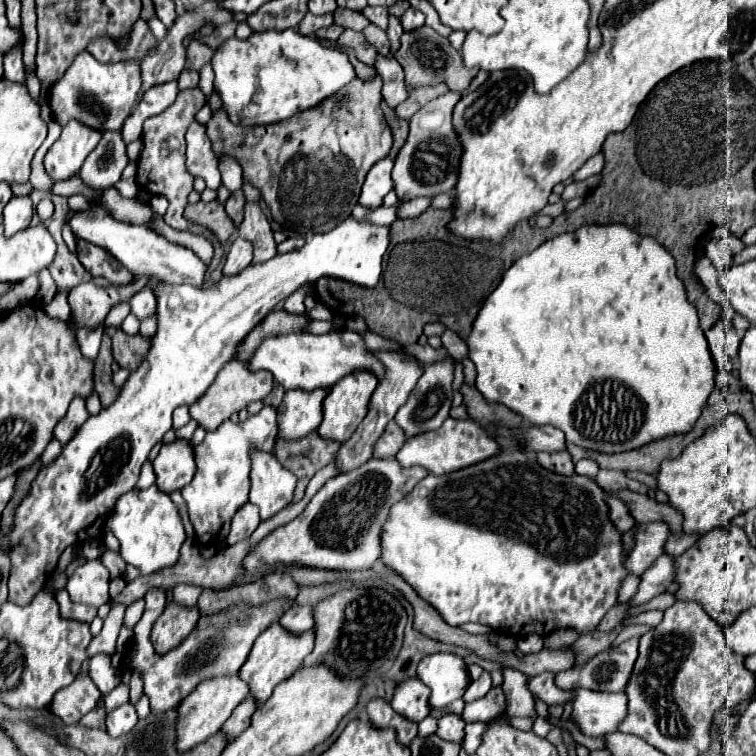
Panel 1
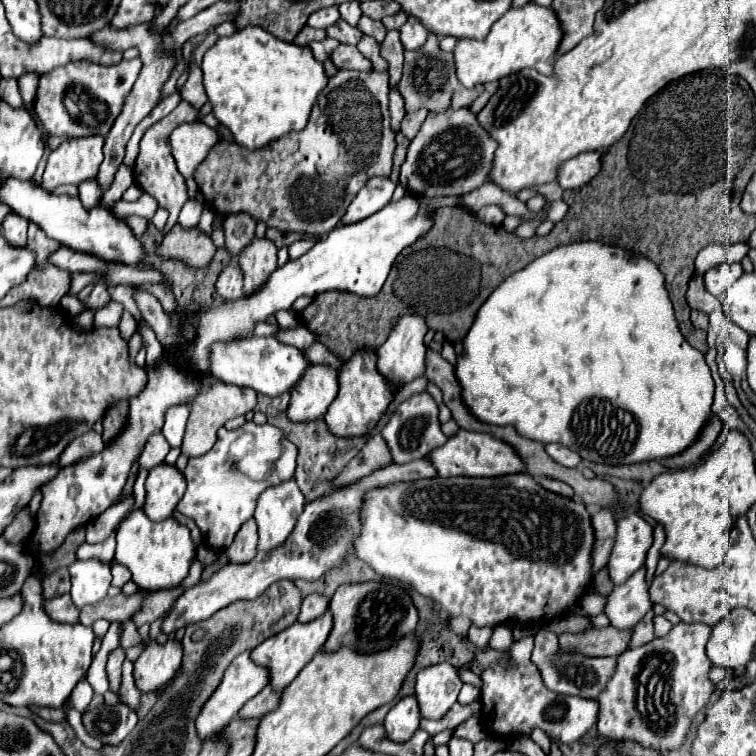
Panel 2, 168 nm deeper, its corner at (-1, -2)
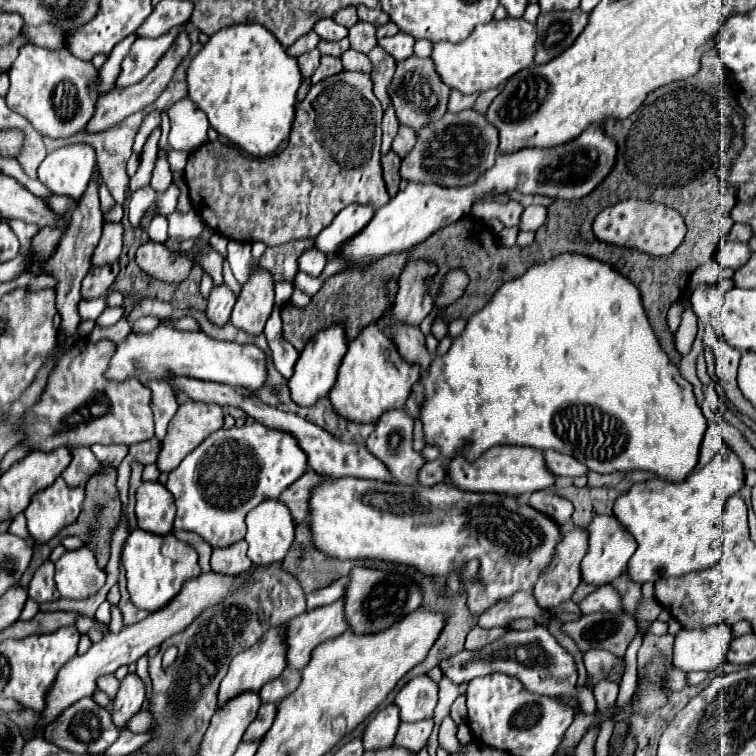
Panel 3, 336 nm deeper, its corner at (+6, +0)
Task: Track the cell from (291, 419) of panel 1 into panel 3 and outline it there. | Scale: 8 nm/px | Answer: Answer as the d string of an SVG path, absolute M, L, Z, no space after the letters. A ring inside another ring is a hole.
M333 326L315 334L315 338L311 338L311 342L301 352L295 364L295 374L289 378L289 390L291 390L293 402L299 406L315 406L315 402L325 398L335 384L337 370L341 366L341 358L345 352L347 352L347 344L345 344L345 332L341 326Z

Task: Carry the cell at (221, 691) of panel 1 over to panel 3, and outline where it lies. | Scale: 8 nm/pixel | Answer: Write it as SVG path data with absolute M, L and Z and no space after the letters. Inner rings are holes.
M279 626L279 628L275 628L275 630L269 630L267 634L263 634L263 638L255 644L255 646L251 646L251 648L247 648L247 650L243 650L243 652L239 652L233 660L231 660L231 664L229 664L229 670L227 670L227 674L225 674L225 678L223 678L223 682L221 682L221 688L219 688L219 706L223 704L223 702L229 702L229 700L233 700L233 698L237 698L237 696L241 696L243 692L259 692L261 690L261 686L263 684L267 684L267 682L271 682L273 678L277 678L283 670L285 670L285 644L283 644L283 626Z

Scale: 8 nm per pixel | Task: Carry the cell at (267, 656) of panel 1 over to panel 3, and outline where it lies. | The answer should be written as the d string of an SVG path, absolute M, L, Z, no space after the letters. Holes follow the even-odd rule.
M343 600L291 618L285 624L287 668L303 670L311 660L315 646L337 638L347 628L349 626L343 618Z

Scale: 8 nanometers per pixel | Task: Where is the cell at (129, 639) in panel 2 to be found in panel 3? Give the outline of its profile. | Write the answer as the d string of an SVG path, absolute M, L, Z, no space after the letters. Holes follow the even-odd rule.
M81 616L77 620L77 630L79 632L89 632L89 630L99 630L101 634L109 634L109 626L99 622L97 618L89 618L89 616Z

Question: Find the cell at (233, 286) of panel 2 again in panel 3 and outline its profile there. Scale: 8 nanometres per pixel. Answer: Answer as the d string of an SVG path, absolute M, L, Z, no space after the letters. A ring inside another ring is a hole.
M227 284L213 286L209 294L209 304L207 304L207 318L221 326L223 322L229 320L233 304L235 304L235 294L233 290L229 290Z

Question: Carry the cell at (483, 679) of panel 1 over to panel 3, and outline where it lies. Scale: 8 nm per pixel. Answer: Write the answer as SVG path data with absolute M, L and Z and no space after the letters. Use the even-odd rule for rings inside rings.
M433 718L421 720L421 722L413 722L413 724L403 722L403 724L399 726L399 732L397 732L397 738L395 738L393 744L395 744L395 746L405 746L405 748L409 748L409 750L419 752L419 750L425 746L425 742L427 742L429 734L433 732L433 728L435 728Z

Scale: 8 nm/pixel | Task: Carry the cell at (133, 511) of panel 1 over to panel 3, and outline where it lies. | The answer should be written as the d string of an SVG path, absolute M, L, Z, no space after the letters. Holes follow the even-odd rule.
M135 528L121 548L121 564L127 572L127 590L131 594L131 602L137 608L149 612L163 608L181 590L181 584L185 580L201 574L201 568L197 564L197 552L187 542L181 542L173 532L153 534Z

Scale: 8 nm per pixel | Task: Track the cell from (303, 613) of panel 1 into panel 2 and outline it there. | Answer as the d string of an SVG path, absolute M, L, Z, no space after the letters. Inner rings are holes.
M310 594L304 598L302 602L302 610L298 616L298 622L312 622L318 616L322 616L328 610L330 598L328 596L318 596L318 594Z

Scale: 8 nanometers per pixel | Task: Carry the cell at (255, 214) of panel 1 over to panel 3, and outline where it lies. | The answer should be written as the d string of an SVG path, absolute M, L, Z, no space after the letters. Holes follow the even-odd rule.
M253 262L251 276L241 286L241 292L237 296L231 322L247 330L249 334L263 332L265 320L273 310L273 298L275 298L273 276L267 270L263 270L257 262Z

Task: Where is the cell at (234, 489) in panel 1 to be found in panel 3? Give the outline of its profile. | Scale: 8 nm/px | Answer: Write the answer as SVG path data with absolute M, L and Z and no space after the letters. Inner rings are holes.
M261 422L241 428L221 428L205 438L183 462L169 472L167 490L175 496L177 516L173 530L197 532L213 548L225 548L245 538L245 516L263 498L279 498L307 470L307 456L285 432L271 430Z

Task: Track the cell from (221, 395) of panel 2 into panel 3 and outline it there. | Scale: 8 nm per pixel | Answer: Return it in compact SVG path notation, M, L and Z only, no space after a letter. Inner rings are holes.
M185 400L175 418L169 424L167 430L167 438L161 442L161 452L157 458L159 470L161 472L171 472L191 450L195 450L195 446L199 446L211 432L223 428L223 420L227 416L227 410L219 404L205 404L205 402L195 402L195 400Z

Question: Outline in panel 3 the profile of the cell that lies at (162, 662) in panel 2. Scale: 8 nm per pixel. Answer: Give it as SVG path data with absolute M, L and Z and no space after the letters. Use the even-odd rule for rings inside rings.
M129 672L121 680L121 688L113 702L113 712L111 712L113 722L123 730L125 722L141 710L143 702L145 702L145 682L135 672Z

